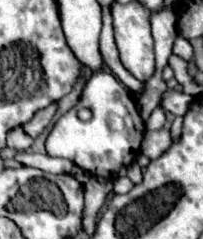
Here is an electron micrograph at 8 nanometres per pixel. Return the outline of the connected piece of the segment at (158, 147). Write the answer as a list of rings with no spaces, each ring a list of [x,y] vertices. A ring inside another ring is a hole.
[[[164,129],[146,131],[144,141],[142,141],[142,155],[150,157],[150,159],[158,159],[170,145],[172,145],[170,131],[164,131]]]

